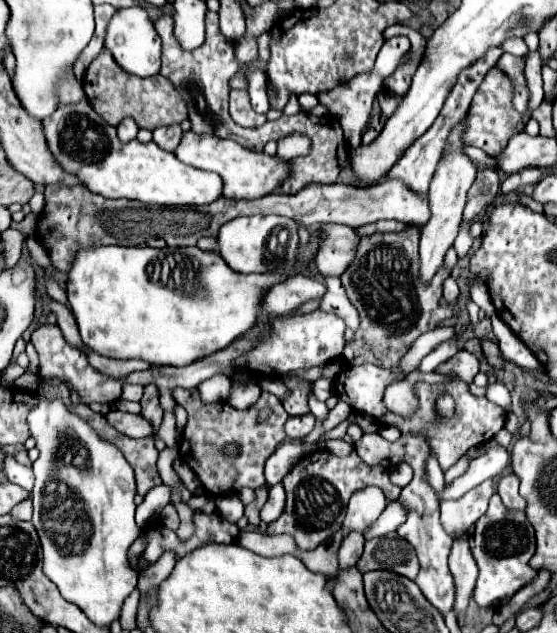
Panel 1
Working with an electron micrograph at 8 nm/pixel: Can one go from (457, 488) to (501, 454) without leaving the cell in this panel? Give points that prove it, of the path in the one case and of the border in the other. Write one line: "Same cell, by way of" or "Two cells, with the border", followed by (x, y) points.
Same cell, by way of (480, 470)

